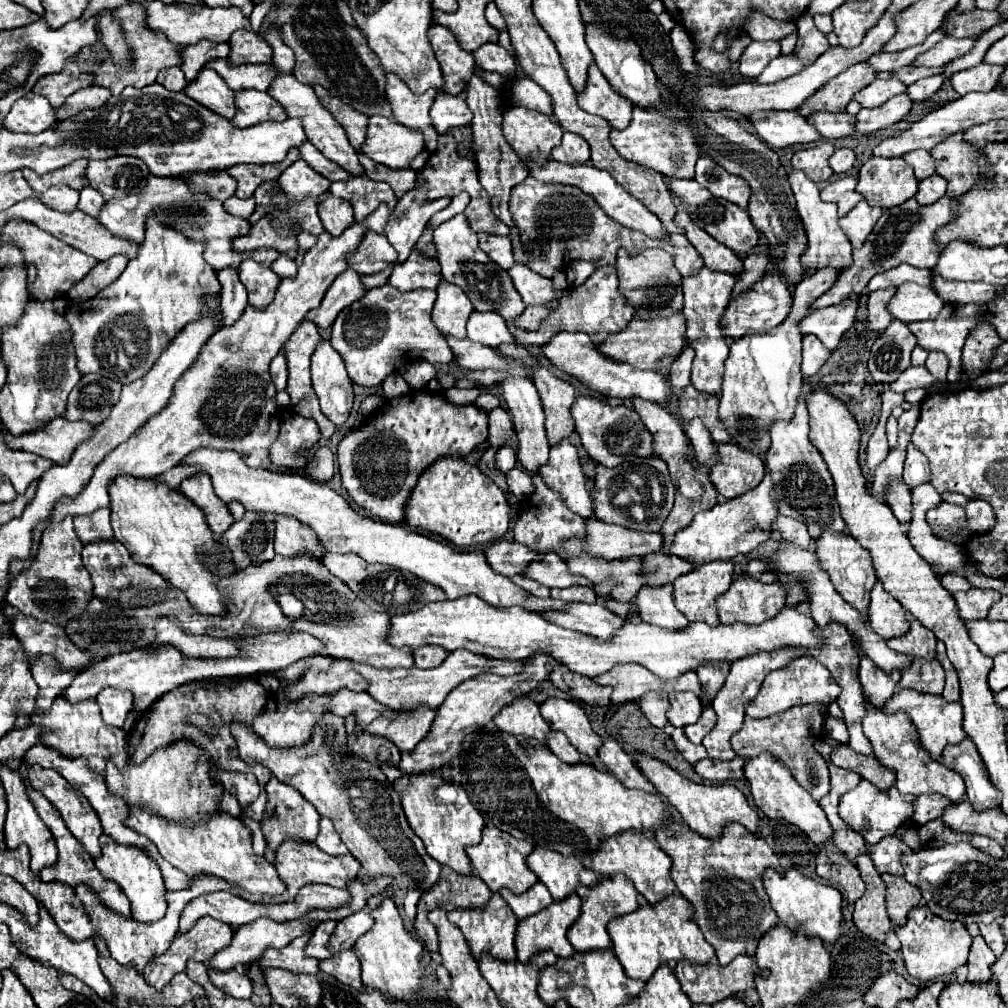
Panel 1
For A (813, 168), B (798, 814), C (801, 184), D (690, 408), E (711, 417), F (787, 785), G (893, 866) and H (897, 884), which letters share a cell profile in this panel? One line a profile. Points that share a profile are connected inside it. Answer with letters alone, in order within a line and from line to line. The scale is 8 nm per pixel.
A
B F
C
D E
G
H

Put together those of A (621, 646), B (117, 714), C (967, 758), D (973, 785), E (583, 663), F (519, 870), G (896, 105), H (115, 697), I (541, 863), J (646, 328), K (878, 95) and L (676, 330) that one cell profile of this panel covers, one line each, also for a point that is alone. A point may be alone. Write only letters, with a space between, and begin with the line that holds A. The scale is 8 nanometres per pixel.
A E
B H
C D
F
G
I
J L
K

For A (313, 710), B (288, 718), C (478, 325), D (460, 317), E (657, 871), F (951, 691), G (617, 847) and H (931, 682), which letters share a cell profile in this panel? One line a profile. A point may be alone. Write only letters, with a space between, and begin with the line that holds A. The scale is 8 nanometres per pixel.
A B
C
D
E G
F
H

